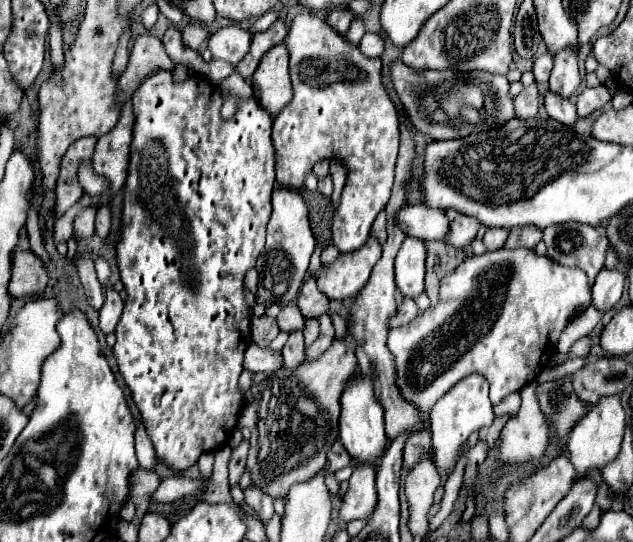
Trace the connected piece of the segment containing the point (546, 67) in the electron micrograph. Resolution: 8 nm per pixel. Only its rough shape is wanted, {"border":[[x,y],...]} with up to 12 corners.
{"border":[[546,52],[534,60],[536,84],[548,82],[554,56]]}

